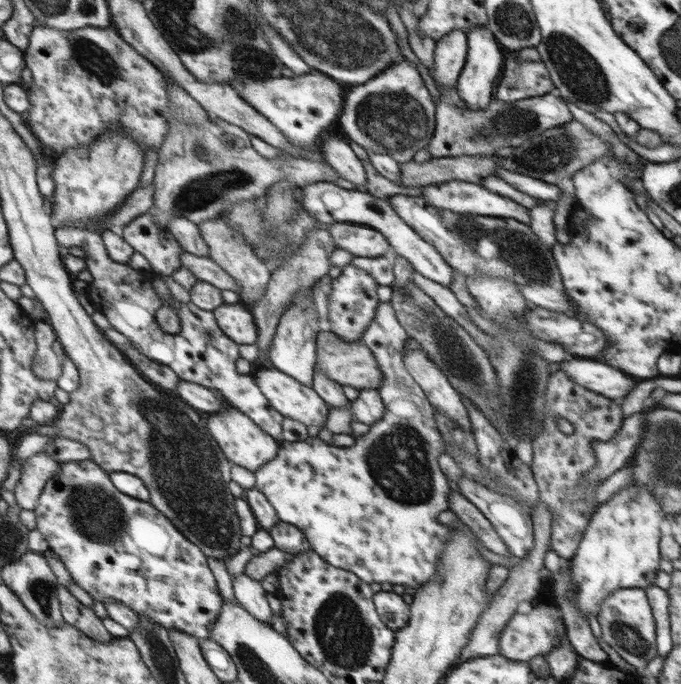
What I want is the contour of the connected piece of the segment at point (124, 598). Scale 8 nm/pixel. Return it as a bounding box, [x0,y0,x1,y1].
[35,458,226,640]

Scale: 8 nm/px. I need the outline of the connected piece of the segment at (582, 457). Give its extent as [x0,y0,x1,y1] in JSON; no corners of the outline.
[531,370,626,560]

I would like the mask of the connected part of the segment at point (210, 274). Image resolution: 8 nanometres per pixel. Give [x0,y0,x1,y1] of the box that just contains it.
[182,252,242,294]

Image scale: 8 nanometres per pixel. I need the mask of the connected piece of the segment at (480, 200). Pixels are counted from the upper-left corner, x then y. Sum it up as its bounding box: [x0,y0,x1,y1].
[423,180,529,225]

